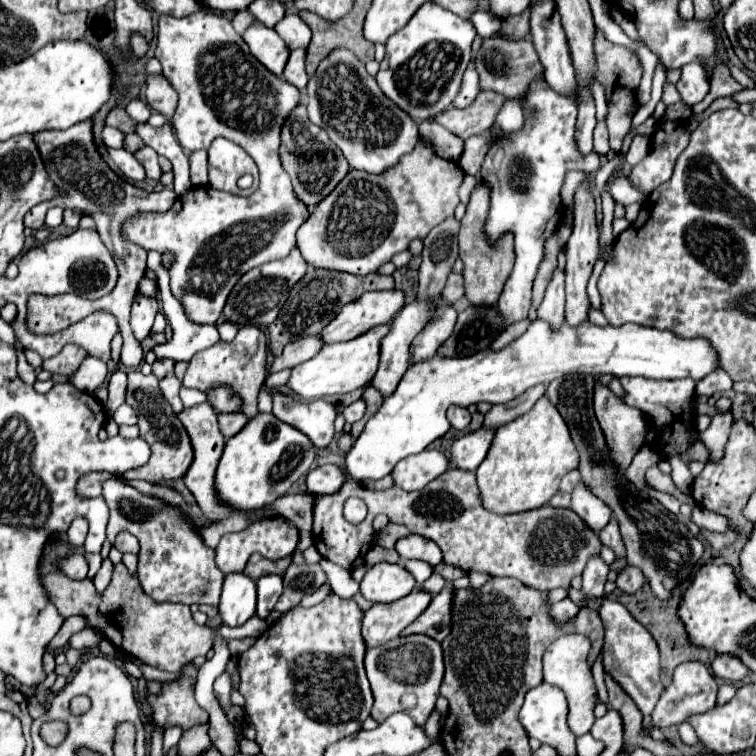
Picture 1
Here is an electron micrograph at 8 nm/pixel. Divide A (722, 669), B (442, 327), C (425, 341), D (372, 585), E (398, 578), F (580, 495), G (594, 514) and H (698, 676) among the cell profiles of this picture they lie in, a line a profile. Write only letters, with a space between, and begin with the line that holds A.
A
B C
D E
F G
H

